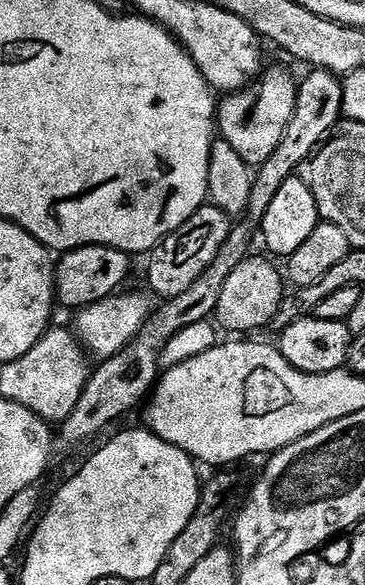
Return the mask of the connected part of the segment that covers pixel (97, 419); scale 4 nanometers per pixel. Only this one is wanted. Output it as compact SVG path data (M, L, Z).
M311 69L304 81L298 82L295 90L295 106L293 107L293 119L289 119L289 127L285 127L285 135L281 143L277 143L277 151L265 159L263 165L254 170L255 182L253 183L253 195L249 195L249 207L245 219L232 224L229 239L221 243L221 251L209 267L189 287L189 291L181 291L181 295L168 297L163 305L152 312L148 322L144 325L134 339L129 342L120 353L106 358L103 365L92 372L81 393L81 399L77 399L77 407L69 411L57 429L57 437L60 442L67 445L83 445L86 441L94 439L98 433L103 433L114 421L122 419L126 413L131 413L135 408L142 406L148 400L149 394L154 390L160 376L161 351L177 331L189 327L193 323L201 323L208 320L214 314L217 307L217 299L221 299L221 290L225 288L225 282L229 275L233 275L236 267L241 267L245 258L252 256L251 240L256 240L256 227L262 226L265 219L265 211L269 211L277 190L284 185L290 177L298 174L301 163L313 155L318 145L322 145L335 130L343 117L343 83L336 74L324 69Z

